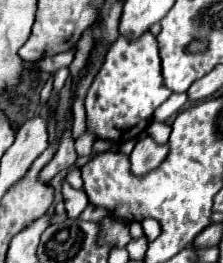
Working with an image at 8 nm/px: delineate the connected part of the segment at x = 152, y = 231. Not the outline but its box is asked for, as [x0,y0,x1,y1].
[142,218,160,240]

